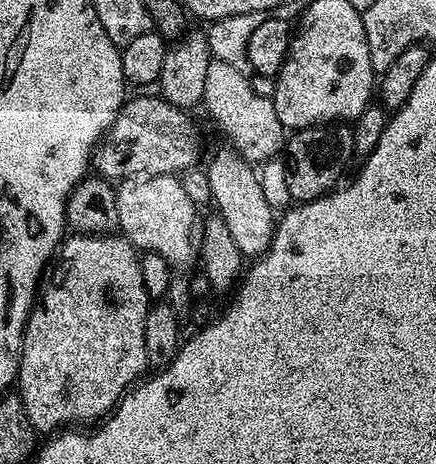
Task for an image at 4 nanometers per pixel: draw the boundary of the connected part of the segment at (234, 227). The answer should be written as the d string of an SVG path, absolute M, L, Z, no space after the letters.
M223 147L209 158L206 165L214 208L222 218L222 222L226 222L230 230L230 238L234 238L243 256L259 258L268 251L272 234L276 230L277 221L274 219L274 210L262 194L257 169L241 158L235 148Z

